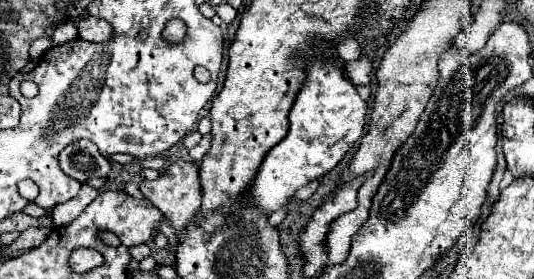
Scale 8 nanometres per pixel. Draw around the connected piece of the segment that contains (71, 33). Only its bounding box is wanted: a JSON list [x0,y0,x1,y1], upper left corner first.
[52,21,78,45]

